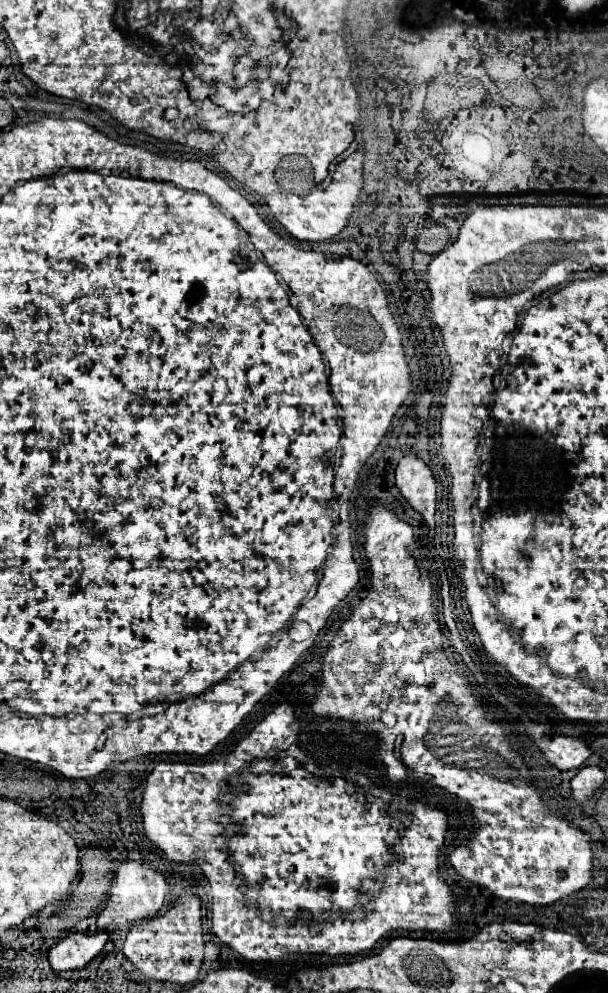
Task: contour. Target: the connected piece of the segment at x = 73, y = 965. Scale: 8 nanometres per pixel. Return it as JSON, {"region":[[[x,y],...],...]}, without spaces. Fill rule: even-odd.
{"region":[[[71,934],[49,948],[51,968],[55,972],[85,968],[103,950],[105,942],[107,942],[107,934],[95,934],[95,936]]]}

